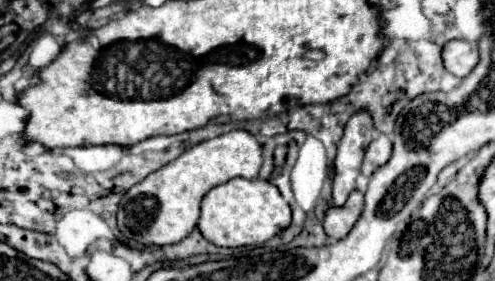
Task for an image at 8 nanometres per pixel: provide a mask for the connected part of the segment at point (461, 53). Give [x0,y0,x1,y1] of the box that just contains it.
[441,40,479,76]

